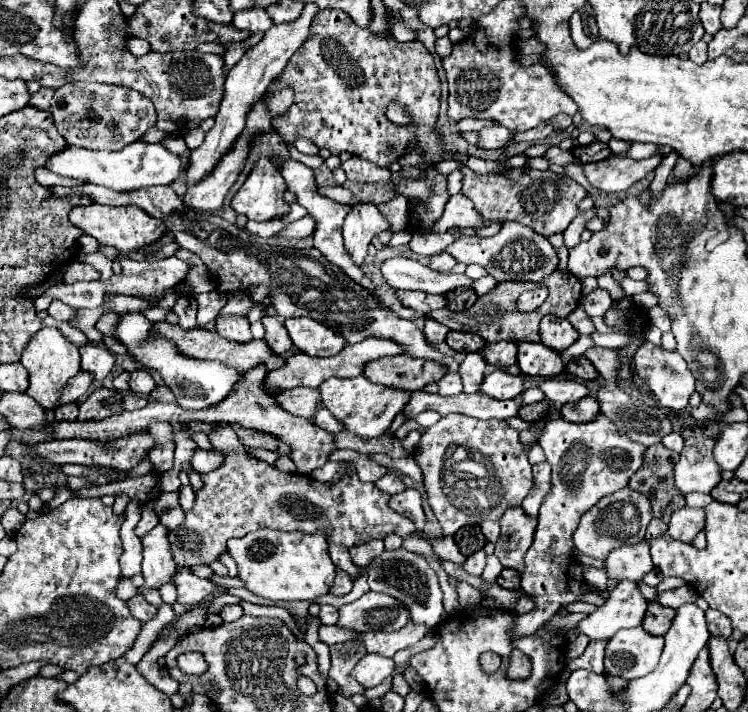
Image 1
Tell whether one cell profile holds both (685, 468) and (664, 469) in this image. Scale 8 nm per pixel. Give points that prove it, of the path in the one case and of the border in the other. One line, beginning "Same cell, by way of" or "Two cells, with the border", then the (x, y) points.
Two cells, with the border (679, 453), (679, 460), (676, 462), (676, 465), (674, 466), (674, 480), (677, 491), (680, 491), (684, 495)

